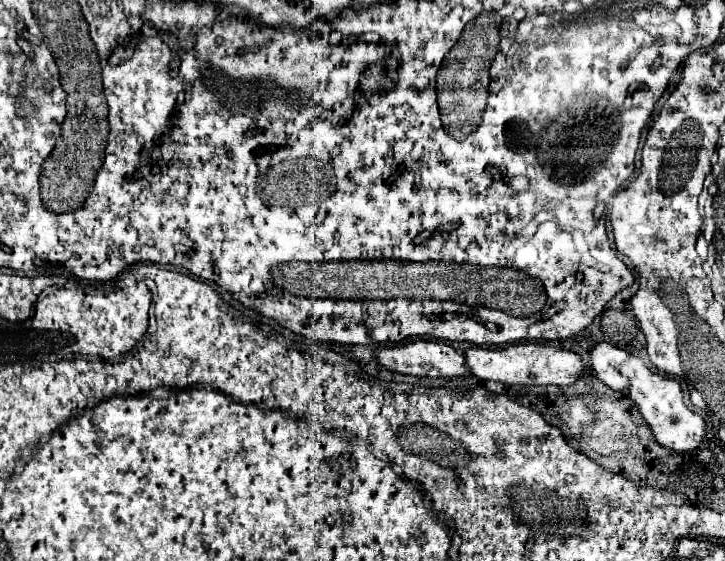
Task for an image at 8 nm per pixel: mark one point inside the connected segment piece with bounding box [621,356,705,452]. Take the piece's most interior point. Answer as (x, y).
(660, 398)

